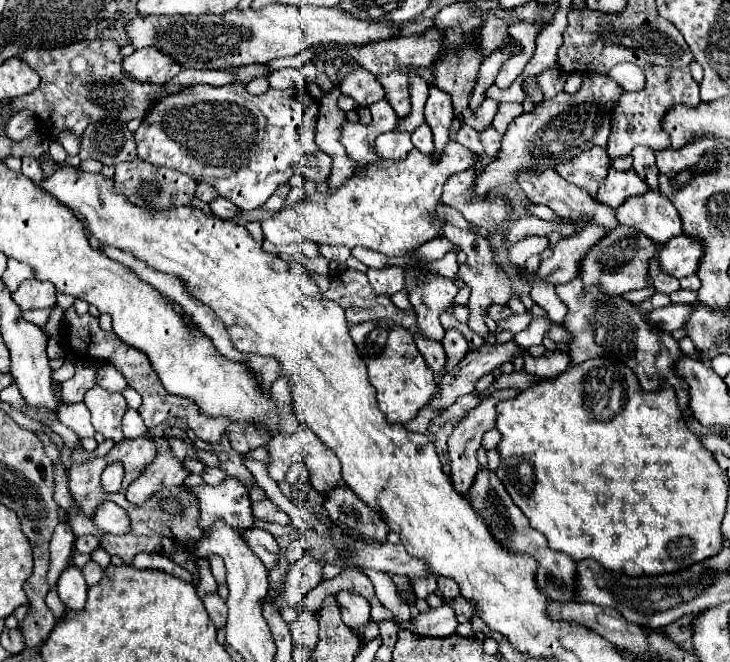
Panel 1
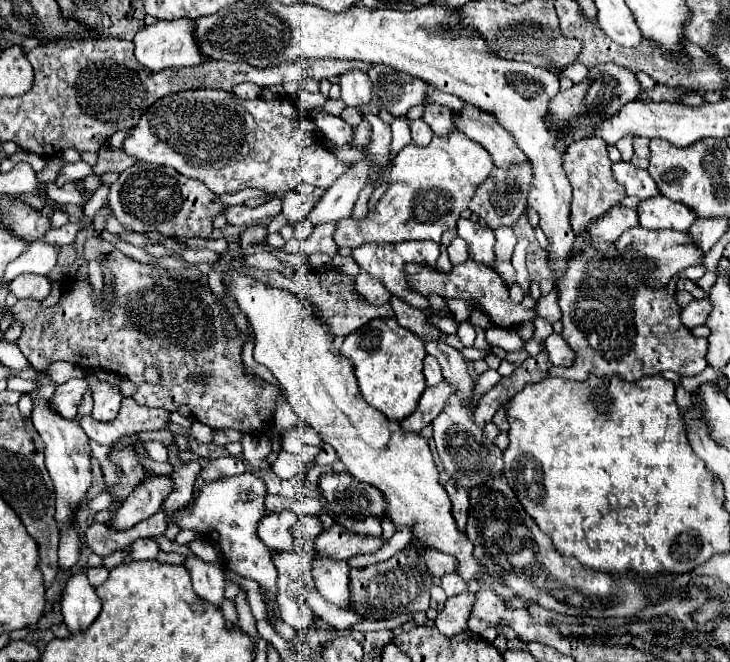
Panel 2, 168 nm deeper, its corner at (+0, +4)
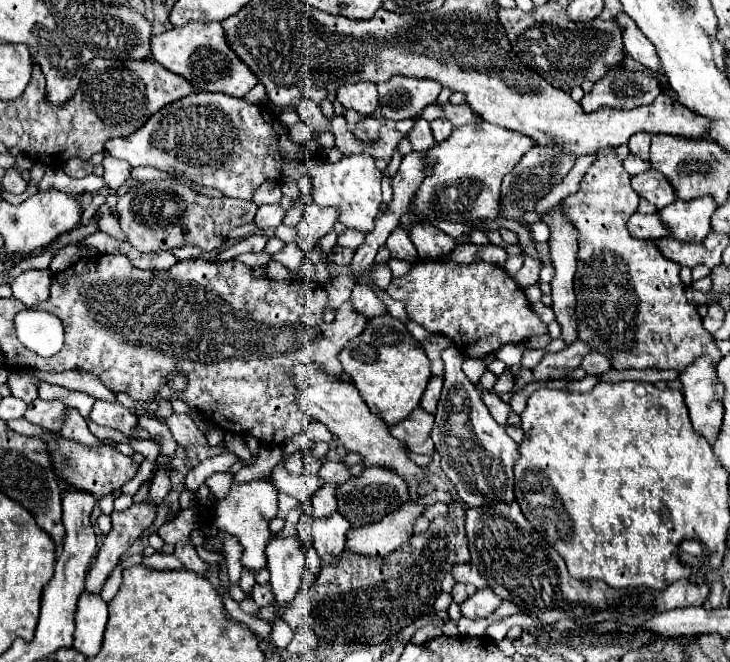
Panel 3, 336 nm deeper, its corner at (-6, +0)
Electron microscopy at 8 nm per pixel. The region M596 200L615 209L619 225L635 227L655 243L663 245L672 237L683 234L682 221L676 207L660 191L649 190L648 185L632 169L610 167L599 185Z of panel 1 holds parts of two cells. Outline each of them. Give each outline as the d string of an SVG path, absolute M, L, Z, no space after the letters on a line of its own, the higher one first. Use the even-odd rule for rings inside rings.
M610 167L607 176L599 185L596 200L613 209L618 209L628 198L644 195L648 185L632 169L618 170Z
M649 190L644 195L628 198L615 209L619 225L635 227L655 243L665 244L683 234L680 215L660 191Z

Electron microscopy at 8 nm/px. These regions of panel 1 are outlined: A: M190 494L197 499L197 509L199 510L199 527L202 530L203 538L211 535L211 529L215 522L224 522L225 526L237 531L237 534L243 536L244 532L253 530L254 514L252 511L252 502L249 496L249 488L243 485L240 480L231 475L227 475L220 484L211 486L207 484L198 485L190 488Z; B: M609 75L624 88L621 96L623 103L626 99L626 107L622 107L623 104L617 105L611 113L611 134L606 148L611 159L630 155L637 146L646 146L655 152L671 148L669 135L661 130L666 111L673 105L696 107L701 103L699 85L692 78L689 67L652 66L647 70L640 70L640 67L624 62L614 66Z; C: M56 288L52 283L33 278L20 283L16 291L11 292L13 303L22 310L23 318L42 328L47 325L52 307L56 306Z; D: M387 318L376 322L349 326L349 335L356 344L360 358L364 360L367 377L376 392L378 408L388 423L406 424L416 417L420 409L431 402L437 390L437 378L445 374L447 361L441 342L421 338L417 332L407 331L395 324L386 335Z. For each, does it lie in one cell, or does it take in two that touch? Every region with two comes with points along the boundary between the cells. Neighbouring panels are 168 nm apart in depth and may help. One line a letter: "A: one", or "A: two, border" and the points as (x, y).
A: one
B: two, border (645, 70), (644, 86), (640, 90), (624, 92)
C: two, border (51, 308), (36, 309), (22, 310)
D: two, border (413, 332), (415, 345), (423, 358), (424, 364), (436, 378)

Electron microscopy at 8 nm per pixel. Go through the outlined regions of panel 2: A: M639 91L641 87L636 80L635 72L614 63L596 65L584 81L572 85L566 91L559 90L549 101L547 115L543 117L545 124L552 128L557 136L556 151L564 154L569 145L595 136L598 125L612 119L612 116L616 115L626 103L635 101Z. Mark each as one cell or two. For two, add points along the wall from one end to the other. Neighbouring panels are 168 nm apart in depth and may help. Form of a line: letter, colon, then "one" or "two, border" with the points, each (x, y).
A: one

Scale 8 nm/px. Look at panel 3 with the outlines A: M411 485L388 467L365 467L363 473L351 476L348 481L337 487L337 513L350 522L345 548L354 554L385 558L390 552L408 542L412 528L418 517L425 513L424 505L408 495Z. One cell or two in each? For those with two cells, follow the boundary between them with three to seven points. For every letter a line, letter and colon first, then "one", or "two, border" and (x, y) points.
A: two, border (413, 498), (408, 499), (398, 508), (377, 521), (351, 528)

